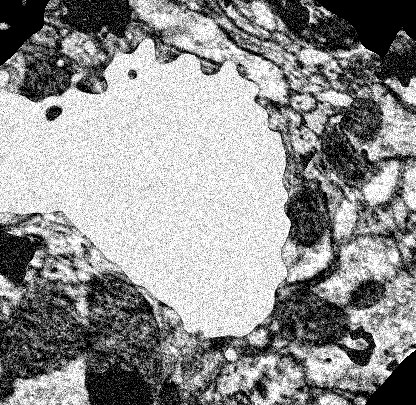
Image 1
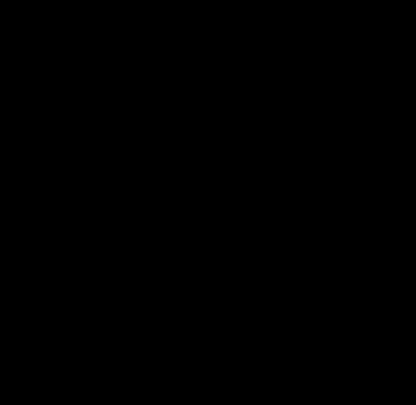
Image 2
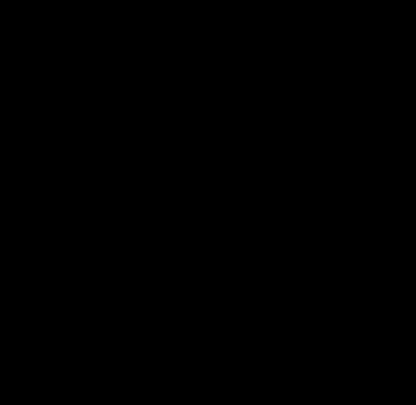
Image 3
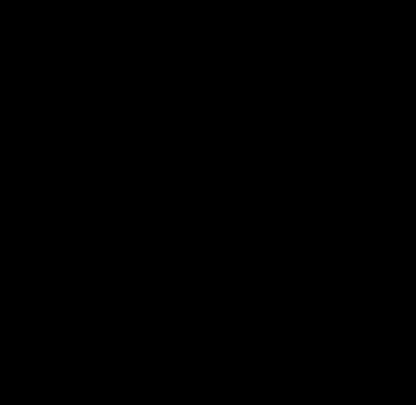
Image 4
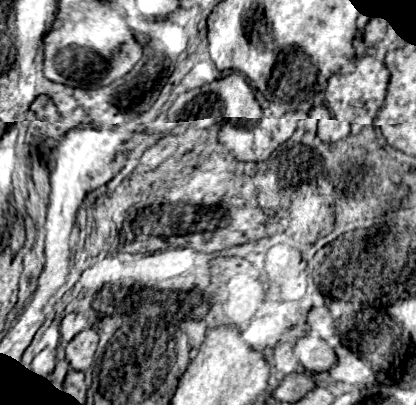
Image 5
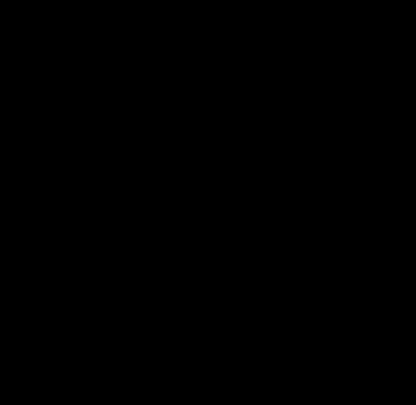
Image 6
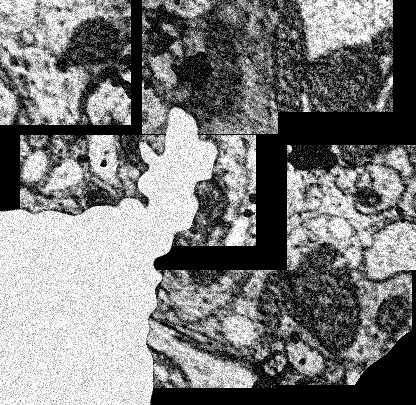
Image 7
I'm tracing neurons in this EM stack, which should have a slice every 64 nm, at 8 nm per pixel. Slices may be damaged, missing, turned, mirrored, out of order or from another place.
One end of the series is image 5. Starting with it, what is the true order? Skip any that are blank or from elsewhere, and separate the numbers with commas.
5, 1, 7

